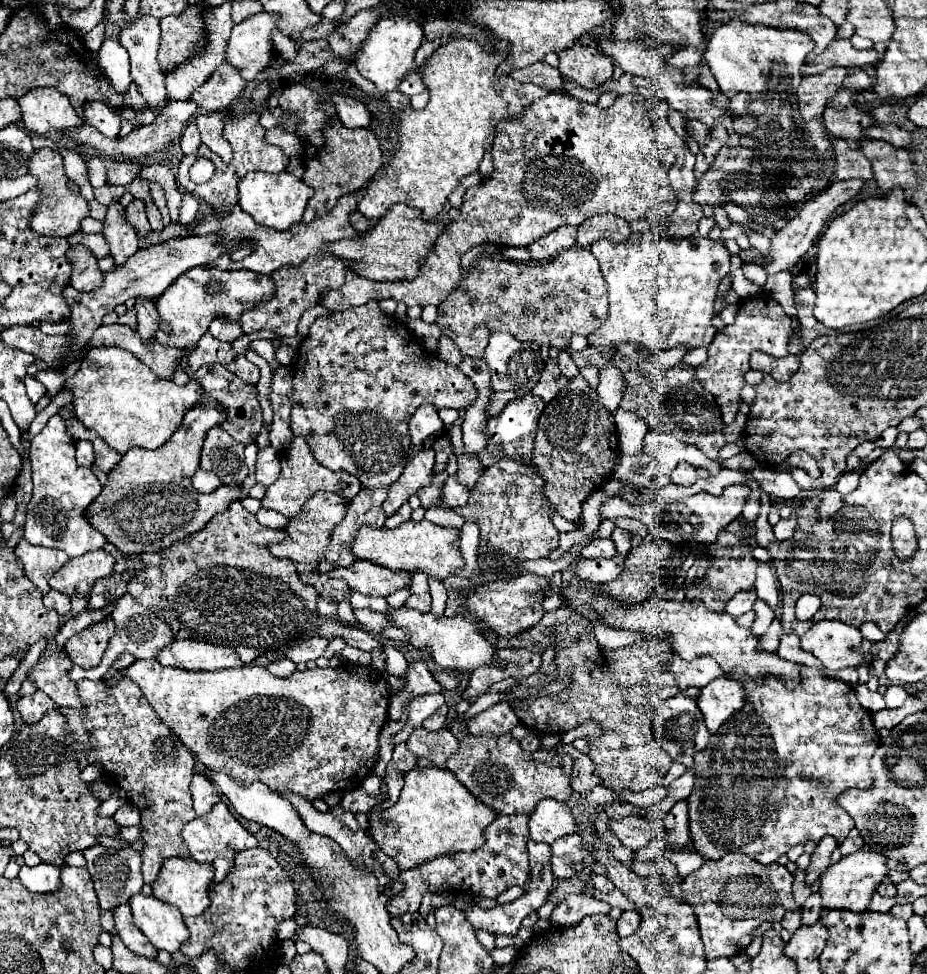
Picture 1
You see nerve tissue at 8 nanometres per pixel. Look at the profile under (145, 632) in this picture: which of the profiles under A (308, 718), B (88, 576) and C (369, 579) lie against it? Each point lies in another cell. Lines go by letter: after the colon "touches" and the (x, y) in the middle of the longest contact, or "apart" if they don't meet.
A: touches (146, 658)
B: apart
C: apart

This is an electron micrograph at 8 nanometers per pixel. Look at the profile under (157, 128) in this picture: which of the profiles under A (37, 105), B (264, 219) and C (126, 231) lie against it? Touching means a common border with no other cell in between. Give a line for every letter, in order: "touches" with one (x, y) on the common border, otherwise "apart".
A: touches (74, 127)
B: apart
C: apart

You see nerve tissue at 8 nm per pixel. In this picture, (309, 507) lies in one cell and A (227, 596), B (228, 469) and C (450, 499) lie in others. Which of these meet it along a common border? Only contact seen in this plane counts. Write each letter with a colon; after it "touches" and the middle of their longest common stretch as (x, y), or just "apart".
A: touches (278, 542)
B: apart
C: apart

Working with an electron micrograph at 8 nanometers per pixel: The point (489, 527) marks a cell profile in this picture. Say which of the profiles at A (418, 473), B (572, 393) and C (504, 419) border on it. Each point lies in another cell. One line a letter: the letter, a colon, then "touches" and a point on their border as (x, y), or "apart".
A: apart
B: touches (543, 480)
C: touches (508, 457)

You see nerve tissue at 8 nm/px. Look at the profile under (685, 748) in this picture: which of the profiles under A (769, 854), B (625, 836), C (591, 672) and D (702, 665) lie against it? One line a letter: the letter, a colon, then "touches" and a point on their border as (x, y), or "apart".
A: touches (699, 750)
B: apart
C: touches (652, 728)
D: touches (691, 686)

